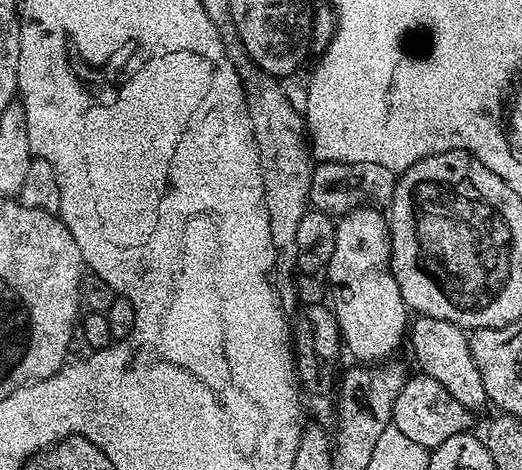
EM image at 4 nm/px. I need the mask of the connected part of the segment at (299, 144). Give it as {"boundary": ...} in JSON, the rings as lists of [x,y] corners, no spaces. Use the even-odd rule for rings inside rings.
{"boundary":[[[237,60],[236,70],[244,88],[248,114],[254,127],[254,139],[260,152],[260,165],[264,168],[264,202],[270,215],[270,235],[276,248],[274,288],[280,308],[285,314],[292,315],[298,309],[294,280],[298,251],[295,235],[310,205],[308,200],[312,178],[310,166],[314,161],[310,152],[310,138],[306,132],[306,117],[301,110],[290,107],[290,101],[286,99],[280,81],[259,69],[253,61]]]}

